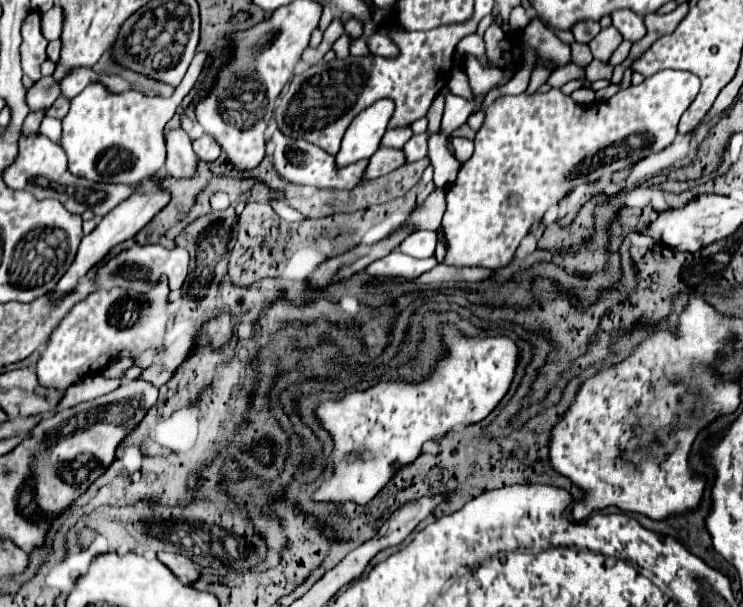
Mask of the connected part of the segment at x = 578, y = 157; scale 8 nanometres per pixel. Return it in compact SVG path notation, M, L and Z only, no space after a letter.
M664 69L644 79L640 85L618 91L610 101L596 101L594 105L578 105L560 89L550 89L538 95L502 95L486 107L484 123L474 137L474 153L460 167L458 179L446 191L446 213L442 219L448 251L444 257L446 265L454 267L504 267L514 257L520 241L528 235L534 221L548 211L550 205L558 203L576 185L598 181L606 171L604 153L608 147L622 145L630 135L648 135L650 147L630 151L624 159L612 159L608 171L624 169L638 159L666 149L674 137L682 113L690 107L700 91L700 79L688 71Z

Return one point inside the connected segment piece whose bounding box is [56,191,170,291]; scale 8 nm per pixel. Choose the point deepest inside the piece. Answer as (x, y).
(130, 216)

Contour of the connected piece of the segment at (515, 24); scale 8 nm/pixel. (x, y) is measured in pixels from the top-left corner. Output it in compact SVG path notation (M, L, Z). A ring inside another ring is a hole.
M514 7L514 9L510 11L510 27L512 27L514 31L522 31L528 23L530 23L530 17L526 15L524 7Z

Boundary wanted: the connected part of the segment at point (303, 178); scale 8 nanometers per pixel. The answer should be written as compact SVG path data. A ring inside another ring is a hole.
M276 131L272 135L272 141L274 141L274 167L290 183L314 185L314 187L324 187L324 189L352 189L352 187L362 185L364 181L368 159L360 159L358 163L352 163L346 167L336 167L334 157L330 157L330 153L316 147L314 143L308 143L304 139L290 139L282 131Z

